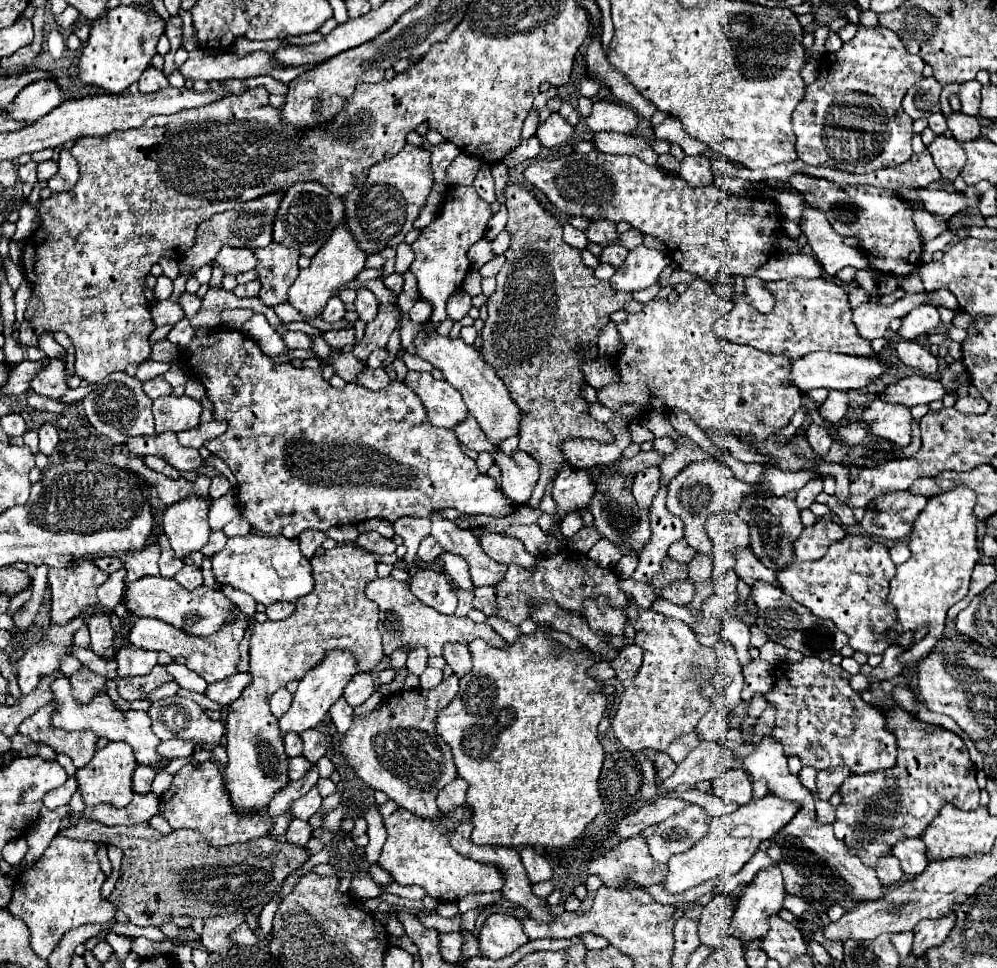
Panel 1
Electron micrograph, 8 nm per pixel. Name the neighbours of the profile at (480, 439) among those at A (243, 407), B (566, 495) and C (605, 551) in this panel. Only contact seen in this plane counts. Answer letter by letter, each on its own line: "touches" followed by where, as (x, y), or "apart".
A: touches (456, 436)
B: apart
C: apart

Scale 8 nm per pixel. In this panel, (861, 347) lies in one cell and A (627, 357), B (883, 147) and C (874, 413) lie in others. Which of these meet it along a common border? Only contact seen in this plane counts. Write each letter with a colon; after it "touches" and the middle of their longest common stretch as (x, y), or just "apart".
A: touches (744, 344)
B: apart
C: apart

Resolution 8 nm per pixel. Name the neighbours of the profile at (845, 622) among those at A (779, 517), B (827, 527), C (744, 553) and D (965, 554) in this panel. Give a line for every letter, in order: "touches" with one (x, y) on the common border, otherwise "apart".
A: touches (783, 567)
B: touches (824, 554)
C: touches (776, 577)
D: touches (893, 608)

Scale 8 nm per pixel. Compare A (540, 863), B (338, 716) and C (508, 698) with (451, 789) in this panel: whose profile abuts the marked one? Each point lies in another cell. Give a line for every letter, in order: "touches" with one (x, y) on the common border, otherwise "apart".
A: apart
B: apart
C: touches (467, 788)

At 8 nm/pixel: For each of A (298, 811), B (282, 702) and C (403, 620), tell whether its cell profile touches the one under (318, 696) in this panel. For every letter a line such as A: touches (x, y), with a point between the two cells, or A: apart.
A: apart
B: touches (288, 708)
C: apart

